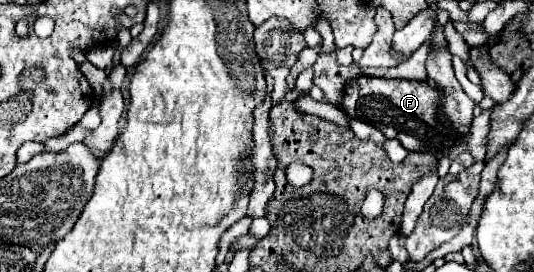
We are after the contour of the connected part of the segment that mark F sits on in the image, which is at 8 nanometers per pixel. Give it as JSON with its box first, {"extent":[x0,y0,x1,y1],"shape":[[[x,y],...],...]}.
{"extent":[339,77,457,153],"shape":[[[361,77],[353,79],[345,87],[345,99],[339,107],[351,117],[377,127],[385,137],[395,137],[409,151],[437,153],[441,149],[451,149],[457,145],[457,135],[451,127],[437,121],[437,109],[441,103],[441,91],[427,81],[407,81],[407,79],[381,79],[381,77]]]}

